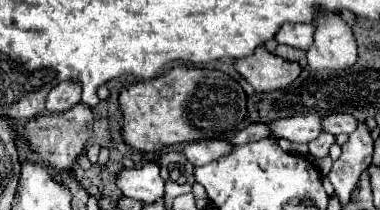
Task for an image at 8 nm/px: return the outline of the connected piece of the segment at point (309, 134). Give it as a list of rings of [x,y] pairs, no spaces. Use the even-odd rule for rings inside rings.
[[[296,115],[296,117],[288,117],[288,119],[278,119],[274,123],[270,123],[272,133],[280,139],[288,139],[294,143],[310,143],[314,139],[318,139],[320,133],[324,133],[322,127],[324,117],[320,115]]]

